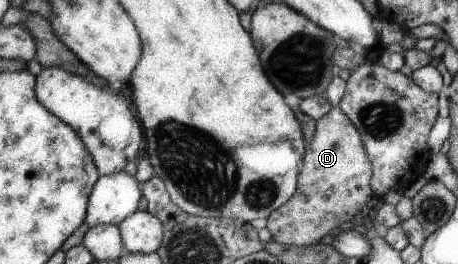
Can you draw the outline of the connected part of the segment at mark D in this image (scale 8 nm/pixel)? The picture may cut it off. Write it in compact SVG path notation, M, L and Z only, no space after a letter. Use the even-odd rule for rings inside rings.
M332 107L315 120L315 134L303 156L295 194L266 218L271 238L288 247L316 243L328 230L356 216L370 194L372 172L358 129L340 107Z

